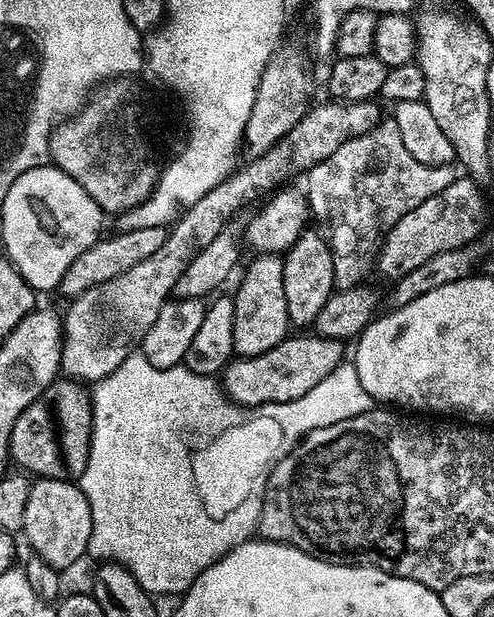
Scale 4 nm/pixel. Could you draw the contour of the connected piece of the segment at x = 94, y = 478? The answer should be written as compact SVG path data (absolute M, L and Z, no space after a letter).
M136 351L130 353L123 363L115 371L109 375L105 375L105 379L94 382L93 388L90 390L91 395L91 442L89 443L89 459L85 463L85 471L77 479L77 484L80 489L83 490L85 499L89 499L89 511L93 515L93 531L91 532L91 538L89 539L89 547L87 548L88 554L93 558L100 557L98 560L103 563L114 563L116 565L124 565L130 573L133 575L133 579L137 579L137 583L141 583L141 587L146 593L152 595L158 595L158 593L175 593L174 595L182 595L187 592L188 587L194 583L197 579L197 575L201 575L208 567L213 563L217 563L226 555L231 549L234 549L236 545L240 545L242 541L248 540L259 528L259 513L263 509L263 496L267 490L267 480L271 474L271 467L275 462L280 461L283 457L286 457L300 441L303 440L303 436L309 431L313 431L317 427L329 427L329 423L341 423L341 419L353 419L353 415L361 415L365 411L369 411L373 408L373 402L369 391L365 391L365 387L361 387L361 378L357 376L357 367L353 363L344 363L333 367L333 371L329 371L329 375L325 375L325 379L321 379L321 383L316 383L310 391L305 391L305 395L301 395L301 399L293 399L289 403L273 403L272 401L268 405L256 405L254 407L244 407L231 400L226 393L223 392L220 382L215 377L202 377L197 375L193 371L189 371L187 366L174 365L168 369L162 369L161 367L153 367L153 363L149 363L149 359L143 357L142 352Z

